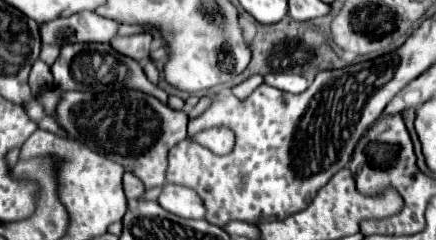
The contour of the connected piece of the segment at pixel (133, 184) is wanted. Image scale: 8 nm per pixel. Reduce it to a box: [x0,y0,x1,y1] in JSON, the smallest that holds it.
[123,173,143,199]

